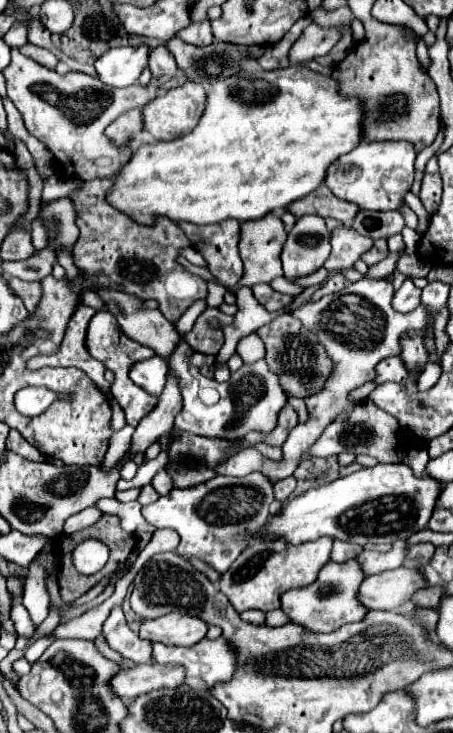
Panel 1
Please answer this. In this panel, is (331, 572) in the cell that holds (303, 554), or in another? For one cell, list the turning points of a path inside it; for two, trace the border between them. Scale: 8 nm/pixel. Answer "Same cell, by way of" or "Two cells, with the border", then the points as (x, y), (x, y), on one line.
Two cells, with the border (280, 609), (280, 597), (283, 595), (283, 592), (291, 590), (291, 588), (311, 584), (311, 582), (317, 579), (321, 568), (330, 561)

